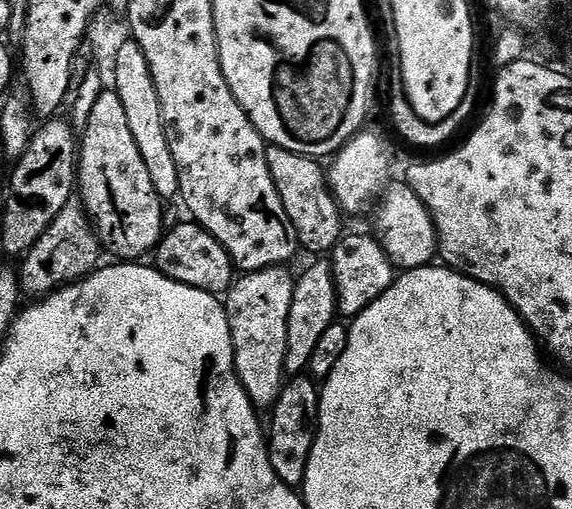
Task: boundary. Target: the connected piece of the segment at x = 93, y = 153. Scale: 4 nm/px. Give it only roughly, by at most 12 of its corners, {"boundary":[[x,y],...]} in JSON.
{"boundary":[[116,90],[80,135],[76,189],[101,246],[141,260],[167,226]]}

